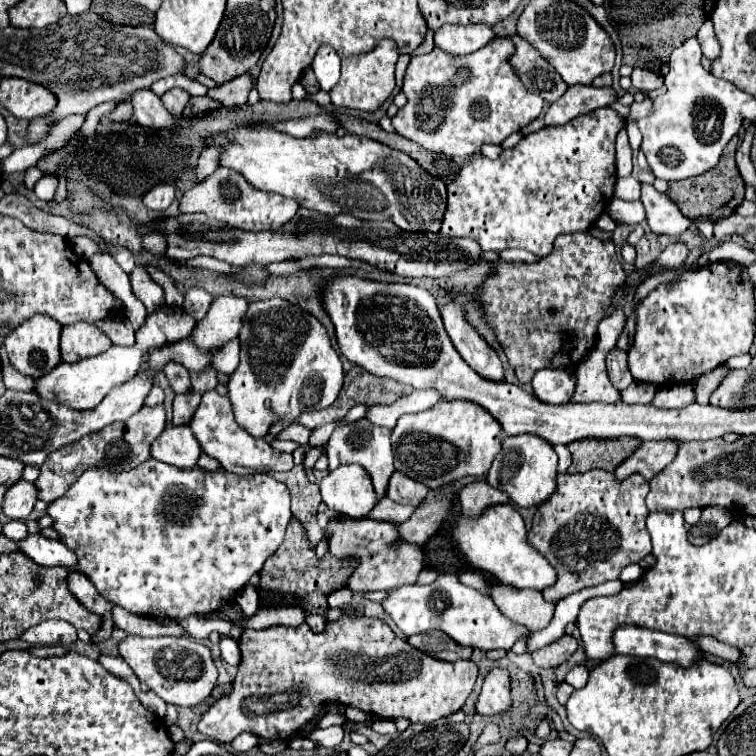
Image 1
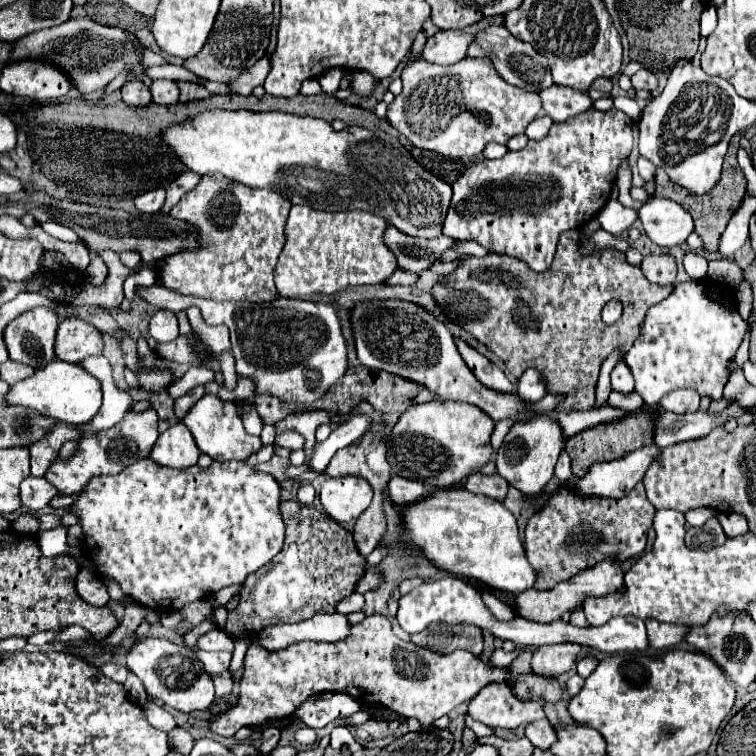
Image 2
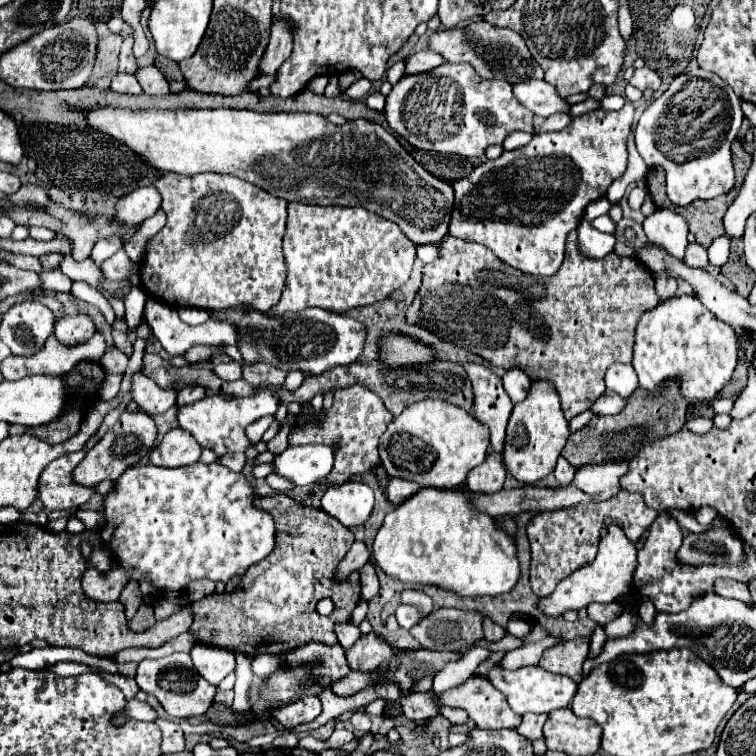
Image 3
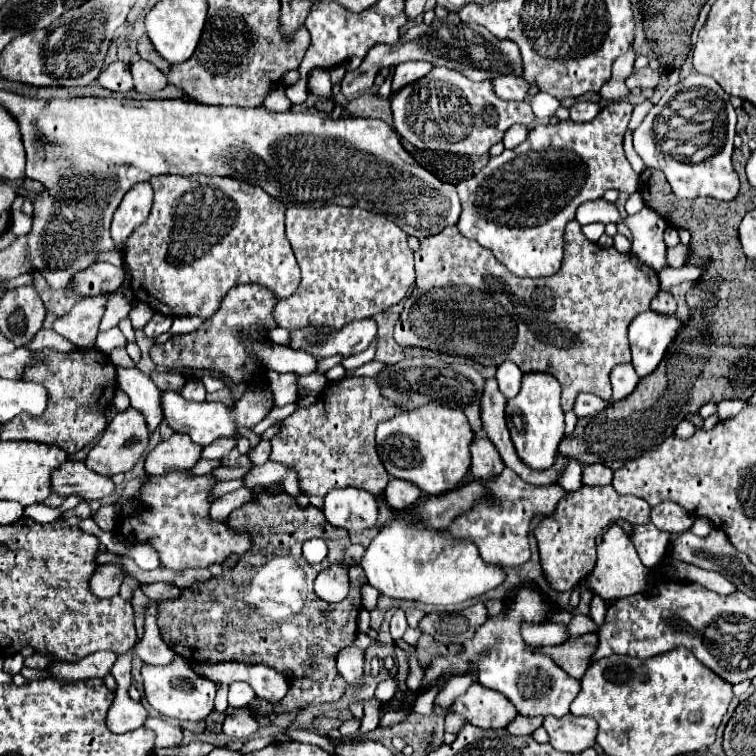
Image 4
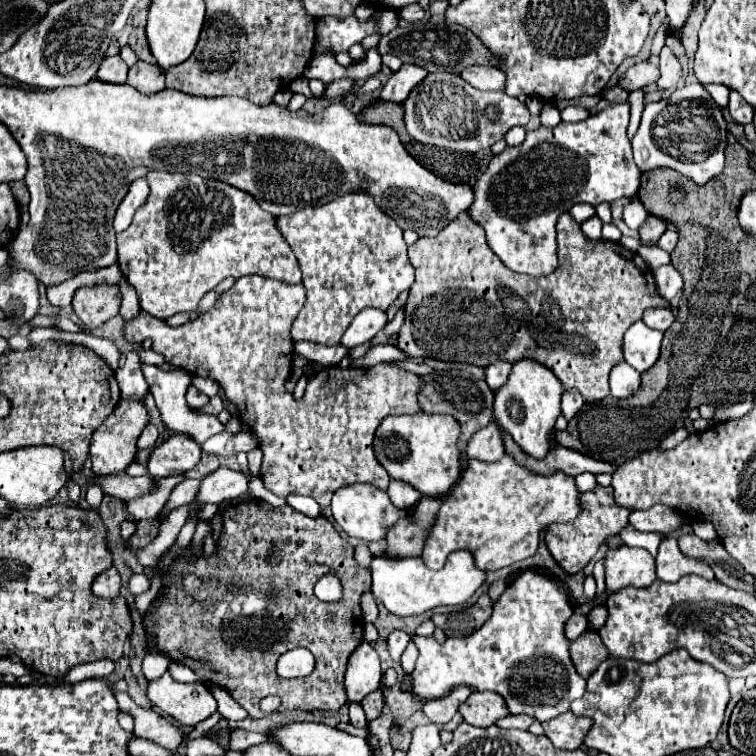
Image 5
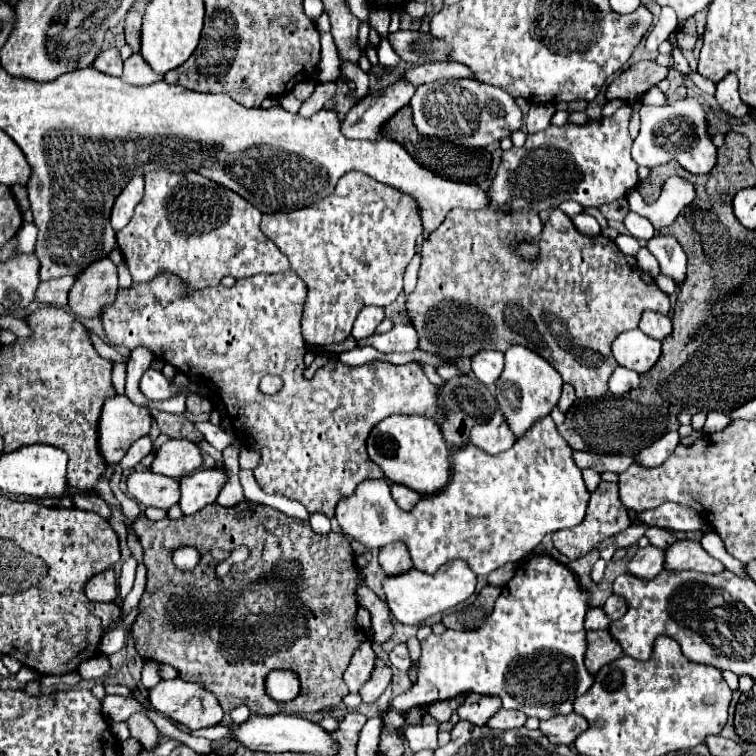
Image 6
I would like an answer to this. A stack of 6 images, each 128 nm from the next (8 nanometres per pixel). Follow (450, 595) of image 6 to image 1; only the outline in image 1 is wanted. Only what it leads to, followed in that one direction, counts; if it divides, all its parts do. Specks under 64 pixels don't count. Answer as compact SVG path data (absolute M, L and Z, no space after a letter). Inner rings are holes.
M492 504L484 508L484 512L476 518L464 516L460 512L456 522L450 524L448 538L472 568L488 572L490 578L500 584L512 586L516 590L544 590L556 582L554 568L526 542L524 520L510 504Z

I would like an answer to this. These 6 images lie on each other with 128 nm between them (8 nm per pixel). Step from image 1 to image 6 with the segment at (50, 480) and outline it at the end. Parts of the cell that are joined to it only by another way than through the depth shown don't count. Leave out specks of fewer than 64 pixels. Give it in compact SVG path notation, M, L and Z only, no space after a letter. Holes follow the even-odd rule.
M112 396L104 402L100 416L100 452L108 464L118 464L126 450L150 432L152 416L148 408L136 406L126 396Z

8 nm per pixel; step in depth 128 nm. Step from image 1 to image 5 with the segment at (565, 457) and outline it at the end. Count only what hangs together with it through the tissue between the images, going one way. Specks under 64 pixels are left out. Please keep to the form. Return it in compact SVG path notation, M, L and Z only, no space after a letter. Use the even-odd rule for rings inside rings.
M588 472L578 474L576 476L576 486L578 486L580 492L590 492L592 488L596 488L596 476L594 474L588 474Z

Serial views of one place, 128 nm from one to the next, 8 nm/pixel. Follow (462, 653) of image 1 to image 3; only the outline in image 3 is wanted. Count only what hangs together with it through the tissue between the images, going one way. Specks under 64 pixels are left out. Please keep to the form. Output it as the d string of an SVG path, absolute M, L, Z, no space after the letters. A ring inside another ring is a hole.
M434 608L412 630L412 636L428 650L462 650L482 636L482 614L476 610Z

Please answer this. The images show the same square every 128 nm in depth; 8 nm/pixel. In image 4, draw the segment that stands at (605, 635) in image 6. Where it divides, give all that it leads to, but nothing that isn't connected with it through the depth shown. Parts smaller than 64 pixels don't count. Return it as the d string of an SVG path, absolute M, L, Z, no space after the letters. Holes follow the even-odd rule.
M592 632L592 634L582 634L578 638L570 638L560 646L542 646L534 651L550 654L554 662L560 668L564 668L570 676L582 678L592 662L592 652L596 652L596 644L598 636L596 632Z

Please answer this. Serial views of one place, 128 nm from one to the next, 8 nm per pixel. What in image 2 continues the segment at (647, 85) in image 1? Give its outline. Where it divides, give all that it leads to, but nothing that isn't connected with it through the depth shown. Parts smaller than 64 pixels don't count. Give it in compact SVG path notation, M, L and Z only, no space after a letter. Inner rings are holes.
M642 68L642 70L638 70L638 72L632 76L632 86L634 86L636 90L654 90L654 88L658 86L658 80L656 80L656 76L654 76L650 70Z

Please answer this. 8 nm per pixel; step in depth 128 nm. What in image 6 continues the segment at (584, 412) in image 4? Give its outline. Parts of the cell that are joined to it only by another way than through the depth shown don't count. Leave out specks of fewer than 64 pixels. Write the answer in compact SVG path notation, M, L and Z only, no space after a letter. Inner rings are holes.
M564 384L564 386L562 386L562 396L560 396L560 400L558 400L558 408L560 408L562 412L568 412L568 408L572 406L574 400L576 400L574 388L572 388L570 384Z

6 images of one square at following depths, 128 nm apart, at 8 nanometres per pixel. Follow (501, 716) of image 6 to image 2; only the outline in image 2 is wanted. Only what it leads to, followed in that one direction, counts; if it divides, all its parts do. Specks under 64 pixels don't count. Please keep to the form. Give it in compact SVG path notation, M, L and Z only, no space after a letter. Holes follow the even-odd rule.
M542 718L542 720L534 720L532 724L526 726L524 730L526 738L538 746L538 748L550 748L552 742L556 742L556 734L554 734L554 726L550 724L548 718Z

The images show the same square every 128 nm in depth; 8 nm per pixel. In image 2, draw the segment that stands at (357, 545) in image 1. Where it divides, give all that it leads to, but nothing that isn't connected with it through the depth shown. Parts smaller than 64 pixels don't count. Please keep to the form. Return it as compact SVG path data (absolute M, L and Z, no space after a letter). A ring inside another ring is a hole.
M368 568L366 570L366 574L360 578L360 582L356 584L356 592L360 592L360 594L364 594L364 592L368 592L368 590L372 590L372 588L376 588L380 584L380 576L378 576L378 568Z

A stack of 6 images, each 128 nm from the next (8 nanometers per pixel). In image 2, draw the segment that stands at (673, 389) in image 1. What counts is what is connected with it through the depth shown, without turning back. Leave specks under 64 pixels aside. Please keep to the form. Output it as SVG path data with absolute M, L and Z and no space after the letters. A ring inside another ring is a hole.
M674 390L668 396L664 396L664 400L660 400L660 406L664 410L676 412L676 414L684 414L684 412L696 412L700 404L700 396L694 390Z

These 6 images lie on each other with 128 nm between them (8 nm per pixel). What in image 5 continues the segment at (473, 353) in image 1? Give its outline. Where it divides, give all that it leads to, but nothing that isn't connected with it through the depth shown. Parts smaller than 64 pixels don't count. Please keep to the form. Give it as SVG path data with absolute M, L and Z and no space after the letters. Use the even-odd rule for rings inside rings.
M506 434L506 452L510 452L520 464L528 466L530 470L538 472L538 474L550 474L554 470L562 470L568 476L578 476L582 472L590 472L590 474L612 474L618 466L602 462L602 460L592 460L590 456L584 456L580 452L572 452L570 448L556 448L554 452L550 452L544 460L532 460L532 456L526 456L518 444Z

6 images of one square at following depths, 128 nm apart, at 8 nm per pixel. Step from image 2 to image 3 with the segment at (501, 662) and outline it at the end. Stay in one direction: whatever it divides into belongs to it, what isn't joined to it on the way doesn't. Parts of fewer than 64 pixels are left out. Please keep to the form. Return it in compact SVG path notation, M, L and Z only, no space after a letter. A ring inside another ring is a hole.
M472 648L472 650L470 650L468 654L464 654L462 658L456 658L456 660L446 662L446 666L436 674L432 690L440 694L440 692L446 692L448 688L454 688L454 686L464 684L464 682L474 674L474 668L476 668L488 654L490 654L490 652L488 652L486 648Z

